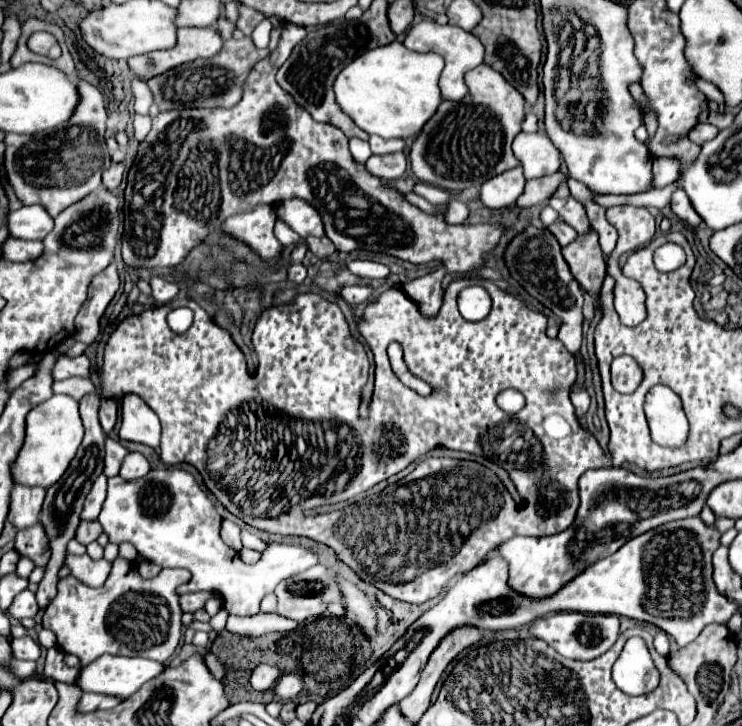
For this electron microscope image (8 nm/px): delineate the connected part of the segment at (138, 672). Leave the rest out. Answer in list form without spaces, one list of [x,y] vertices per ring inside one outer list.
[[[101,655],[79,669],[75,685],[83,693],[105,693],[113,697],[129,697],[141,685],[161,673],[163,665],[141,657]]]

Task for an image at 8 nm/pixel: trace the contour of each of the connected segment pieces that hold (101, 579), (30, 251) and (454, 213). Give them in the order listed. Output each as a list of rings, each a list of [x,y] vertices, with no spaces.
[[[67,553],[65,567],[69,567],[73,577],[77,577],[79,581],[83,581],[91,587],[101,587],[106,581],[109,571],[111,571],[109,561],[105,559],[93,561],[87,554],[79,557]]]
[[[9,237],[1,245],[1,257],[7,261],[31,261],[33,257],[39,257],[41,249],[41,241],[17,241]]]
[[[457,199],[445,203],[445,221],[447,223],[465,223],[469,217],[469,207]]]

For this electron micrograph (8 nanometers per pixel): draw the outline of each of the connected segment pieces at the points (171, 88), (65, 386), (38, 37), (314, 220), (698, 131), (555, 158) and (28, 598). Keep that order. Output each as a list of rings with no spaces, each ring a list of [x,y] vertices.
[[[251,37],[243,39],[227,39],[223,41],[221,53],[215,57],[193,61],[189,65],[181,65],[177,69],[171,69],[171,73],[165,73],[161,77],[153,77],[153,81],[147,81],[155,105],[161,111],[171,109],[211,109],[211,107],[233,107],[243,97],[243,85],[247,81],[247,75],[251,73],[253,65],[269,55],[269,49],[257,49],[253,45]]]
[[[69,377],[69,379],[63,379],[63,381],[55,381],[53,383],[53,391],[55,393],[67,393],[73,399],[79,401],[85,393],[95,393],[97,389],[91,383],[91,379],[85,379],[85,377]]]
[[[37,31],[27,39],[27,47],[37,55],[45,55],[45,43],[57,43],[57,39],[45,31]]]
[[[285,199],[285,201],[277,201],[273,205],[273,209],[275,209],[277,217],[283,223],[287,223],[301,239],[307,239],[309,235],[315,235],[315,237],[325,235],[319,213],[307,201]]]
[[[708,122],[698,123],[694,127],[693,133],[694,134],[691,134],[691,131],[689,131],[687,134],[688,139],[693,143],[702,146],[705,141],[715,138],[719,133],[719,129]]]
[[[519,133],[513,153],[523,167],[525,179],[537,179],[559,171],[559,151],[545,133]]]
[[[25,589],[25,591],[21,591],[15,599],[13,599],[13,603],[11,603],[11,607],[7,609],[7,613],[11,615],[11,617],[15,617],[15,619],[23,619],[23,618],[34,618],[37,615],[37,601],[35,601],[35,597],[33,597],[33,593],[29,591],[29,589]]]

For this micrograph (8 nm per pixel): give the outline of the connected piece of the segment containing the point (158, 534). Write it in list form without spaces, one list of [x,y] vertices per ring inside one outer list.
[[[151,469],[149,475],[137,481],[111,477],[99,523],[111,543],[131,543],[141,557],[159,567],[189,569],[193,579],[187,585],[181,585],[177,593],[217,591],[223,597],[223,607],[231,615],[259,613],[261,599],[273,593],[277,583],[319,563],[313,551],[287,543],[267,543],[267,549],[257,563],[243,563],[239,555],[221,541],[221,517],[213,503],[201,491],[193,475],[183,469]]]

